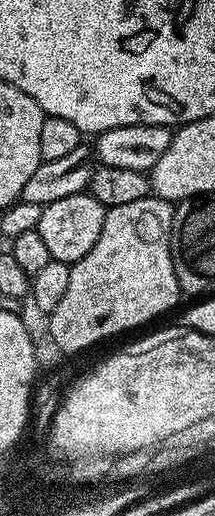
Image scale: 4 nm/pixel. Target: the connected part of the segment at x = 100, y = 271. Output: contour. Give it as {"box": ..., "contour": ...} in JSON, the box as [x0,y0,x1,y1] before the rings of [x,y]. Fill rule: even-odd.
{"box":[47,196,182,356],"contour":[[[149,196],[133,200],[130,204],[109,206],[104,211],[102,232],[94,240],[94,248],[82,256],[82,260],[71,263],[70,284],[63,294],[58,308],[47,315],[48,334],[52,342],[64,354],[76,356],[79,350],[88,350],[103,338],[124,334],[135,326],[144,326],[155,320],[159,314],[172,310],[182,299],[178,276],[174,272],[174,260],[170,252],[173,203],[164,198]]]}

